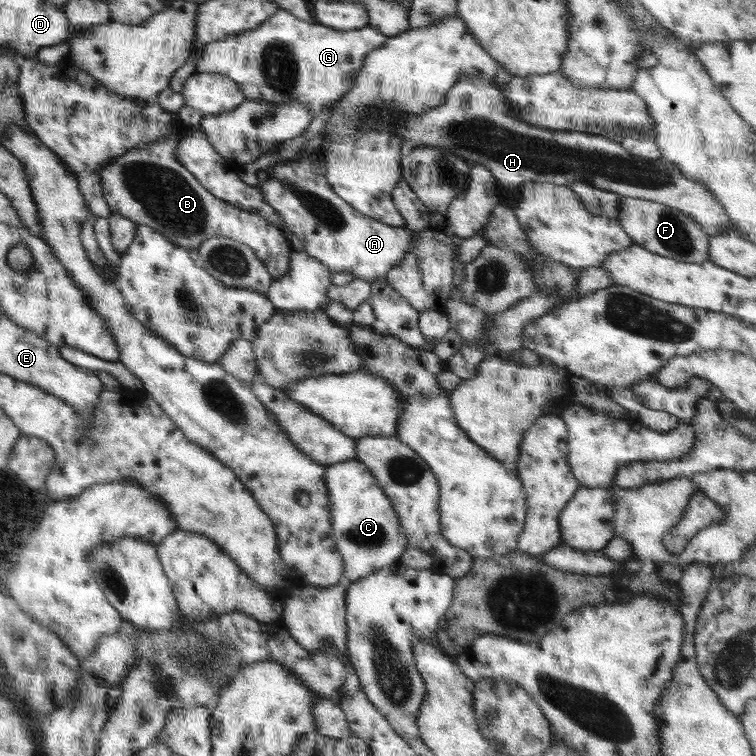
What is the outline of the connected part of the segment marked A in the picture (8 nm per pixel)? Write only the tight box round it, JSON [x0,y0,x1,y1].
[257,153,418,283]

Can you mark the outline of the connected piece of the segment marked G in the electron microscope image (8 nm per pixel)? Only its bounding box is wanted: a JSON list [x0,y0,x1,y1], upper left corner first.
[195,10,388,115]

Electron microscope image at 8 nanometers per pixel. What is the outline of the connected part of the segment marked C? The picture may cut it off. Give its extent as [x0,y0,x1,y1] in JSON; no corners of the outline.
[324,460,408,584]

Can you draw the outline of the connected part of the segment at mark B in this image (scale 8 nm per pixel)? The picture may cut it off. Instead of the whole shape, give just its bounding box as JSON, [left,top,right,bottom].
[100,120,295,279]

